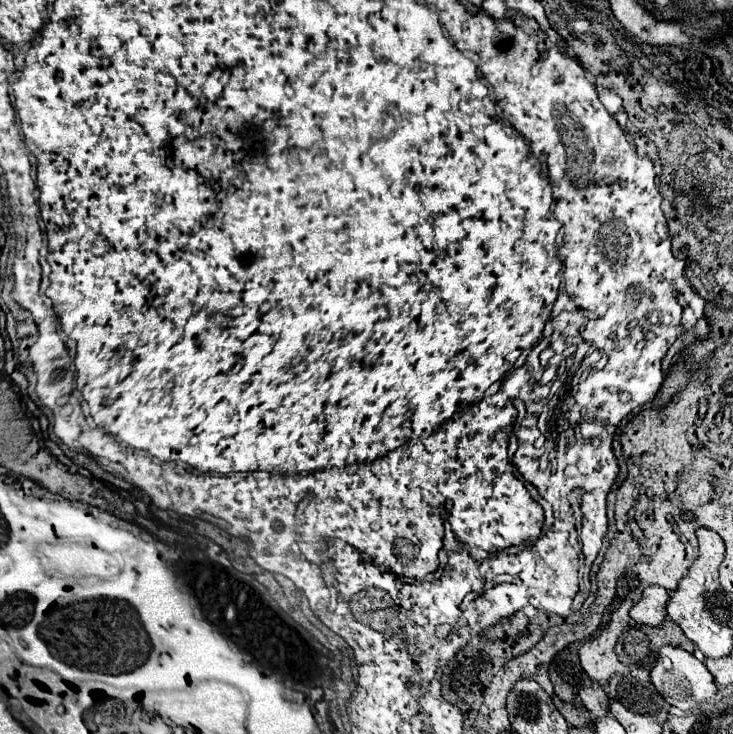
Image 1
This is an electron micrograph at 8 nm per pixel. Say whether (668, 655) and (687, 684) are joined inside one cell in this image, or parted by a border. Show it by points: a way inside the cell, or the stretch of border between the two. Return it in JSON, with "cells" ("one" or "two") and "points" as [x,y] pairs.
{"cells":"one","points":[[673,657],[677,666],[685,683]]}

